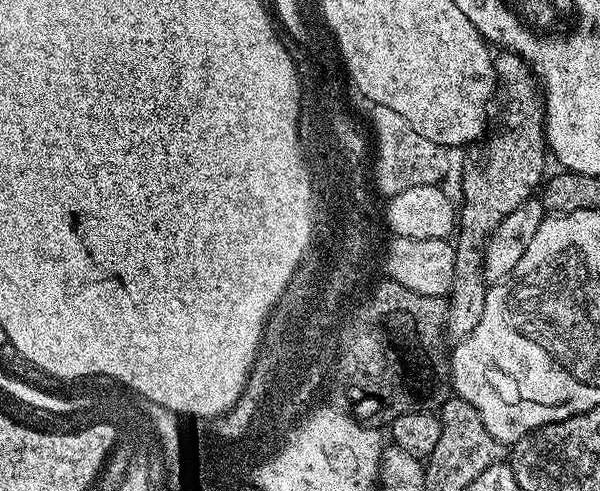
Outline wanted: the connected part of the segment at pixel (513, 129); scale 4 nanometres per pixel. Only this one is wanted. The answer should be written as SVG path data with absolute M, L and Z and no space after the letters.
M501 52L495 58L496 75L499 92L504 92L504 126L496 134L467 146L464 157L464 170L460 173L460 193L464 202L458 205L458 232L454 237L456 246L456 262L454 263L454 283L452 292L448 294L448 324L446 333L449 338L461 339L467 337L474 327L478 327L478 319L482 319L482 307L486 307L486 295L489 286L484 280L484 246L488 237L518 207L523 201L529 200L532 193L541 188L544 173L544 153L546 157L546 142L544 140L544 99L538 84L538 78L527 62L516 53Z

